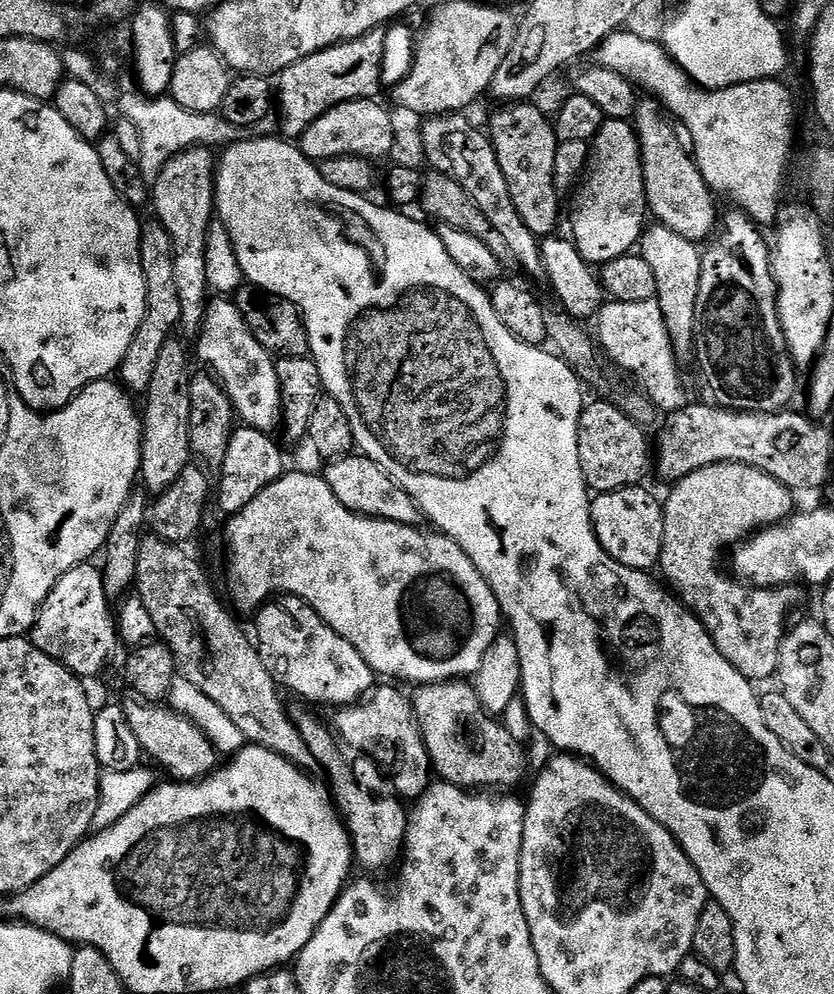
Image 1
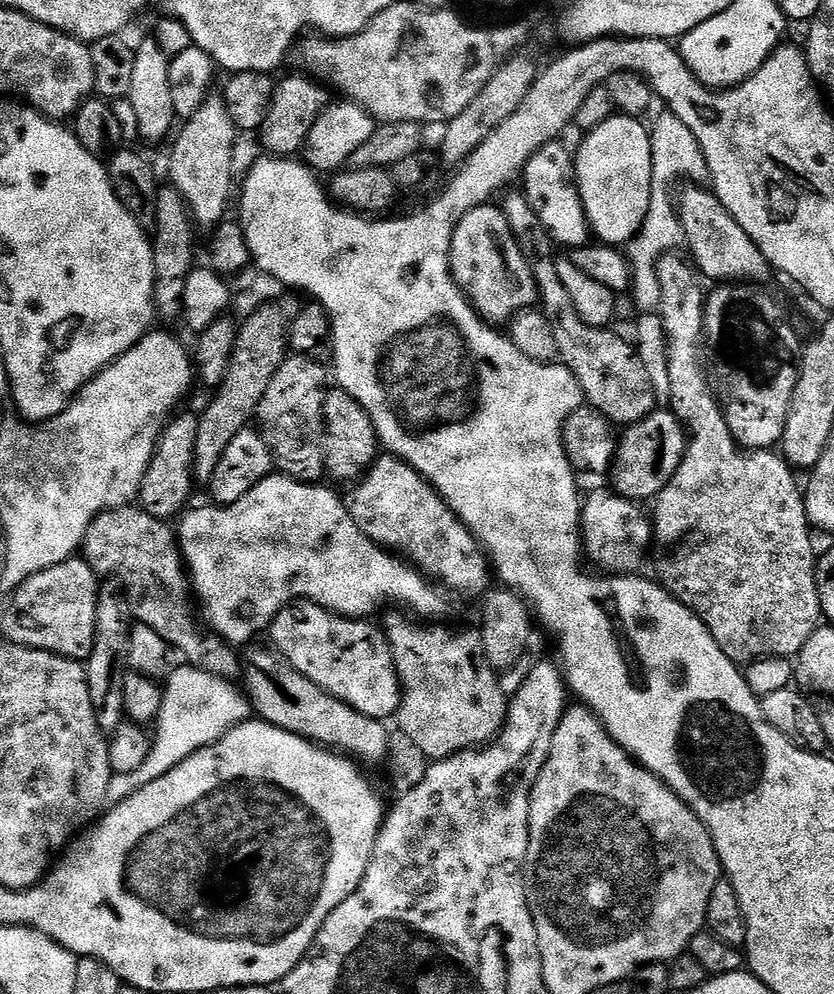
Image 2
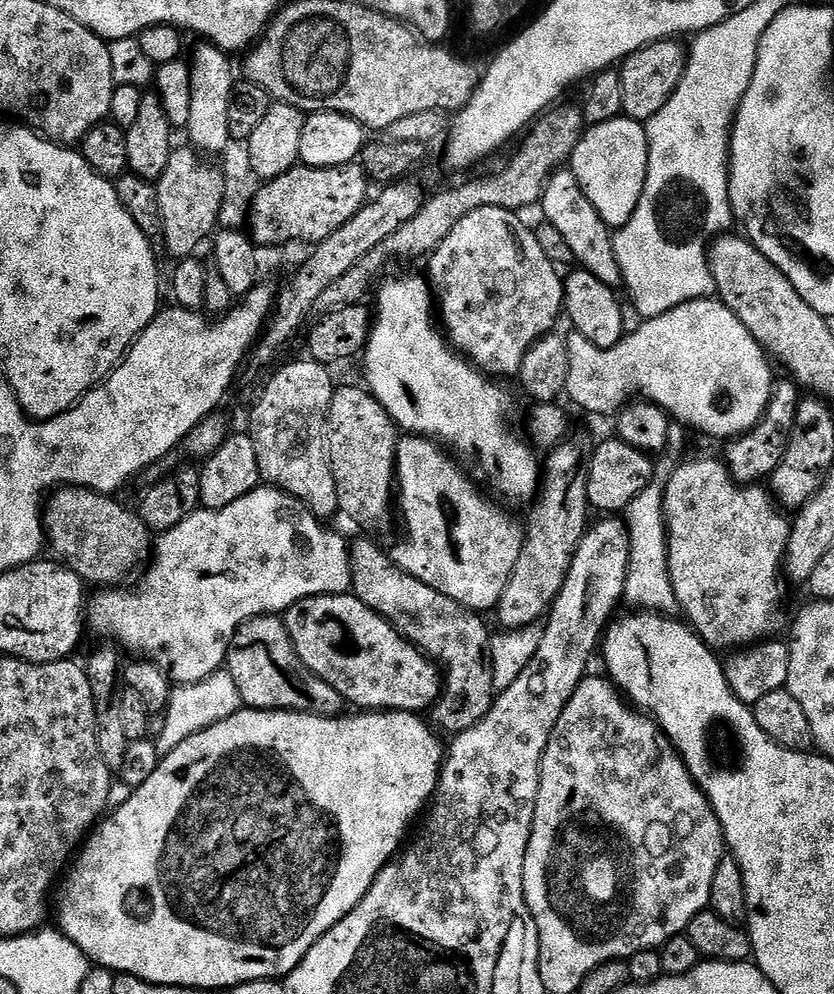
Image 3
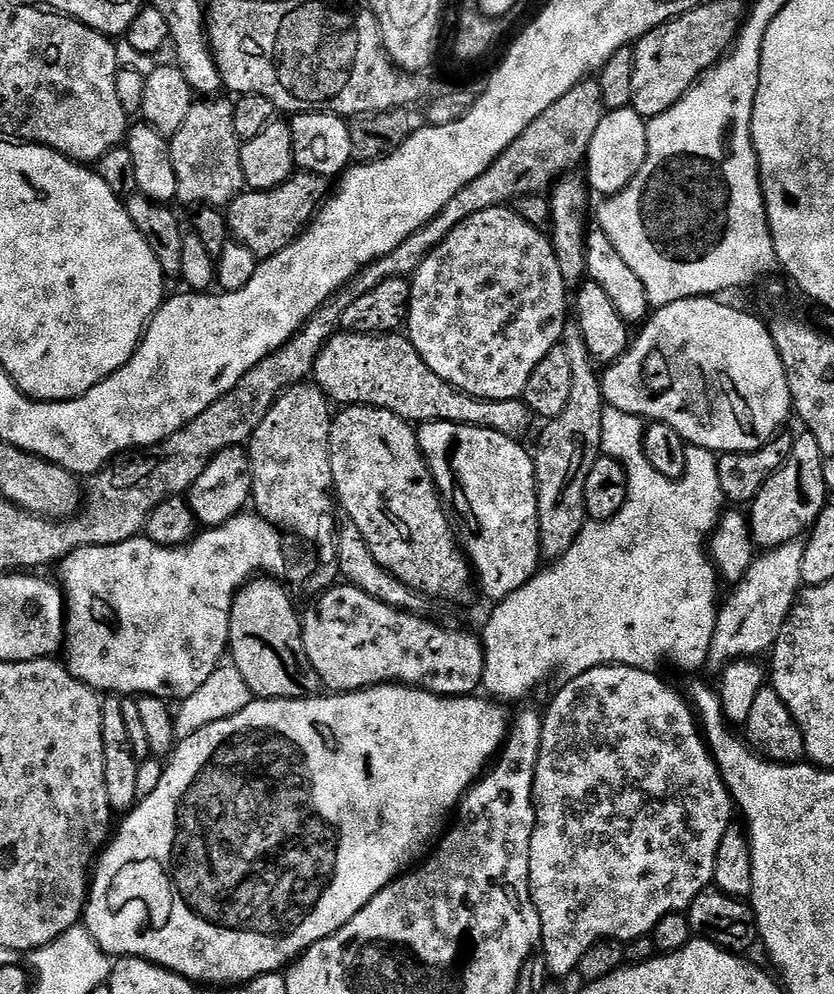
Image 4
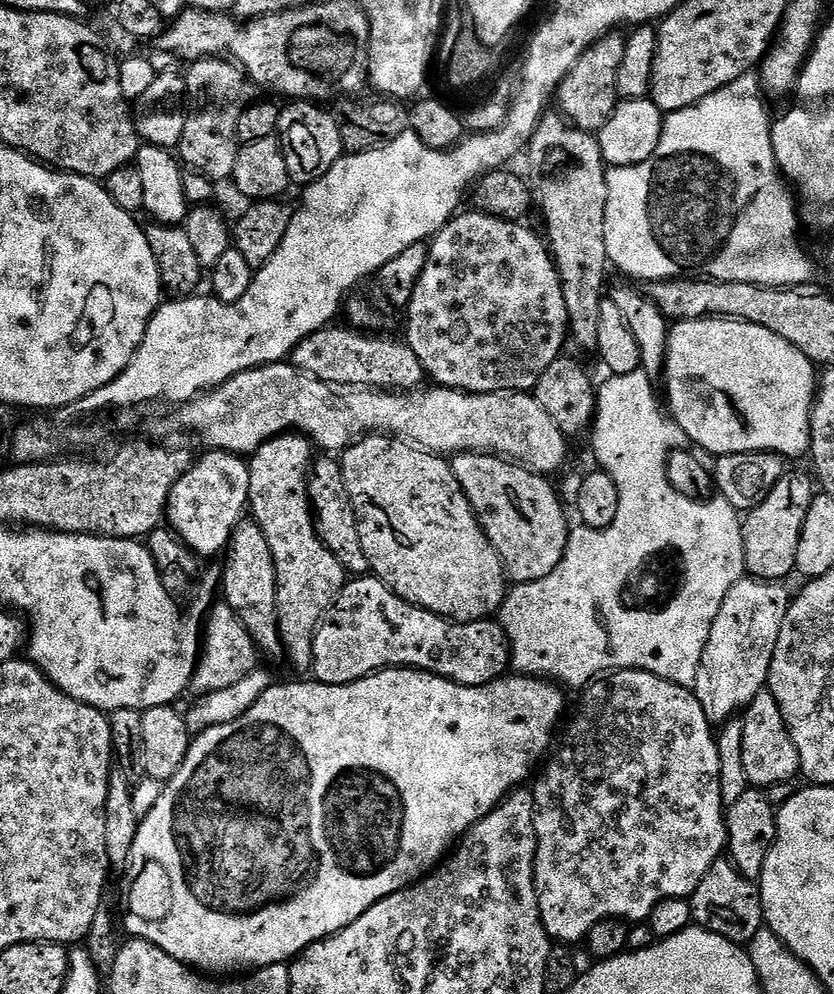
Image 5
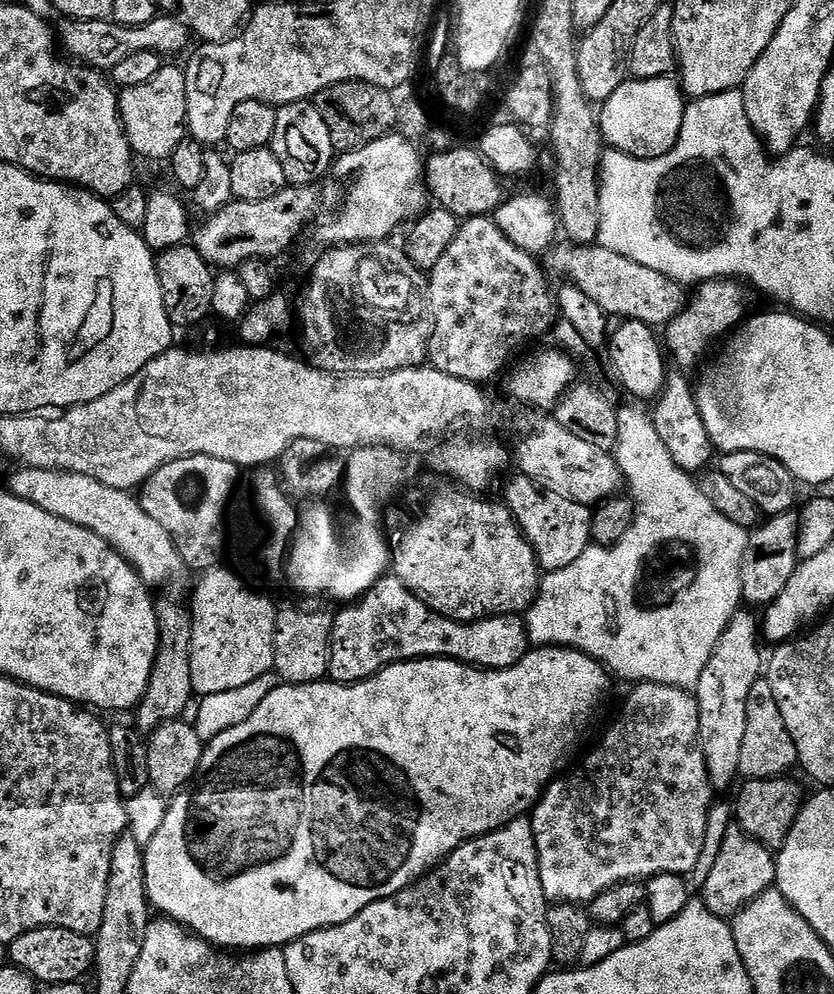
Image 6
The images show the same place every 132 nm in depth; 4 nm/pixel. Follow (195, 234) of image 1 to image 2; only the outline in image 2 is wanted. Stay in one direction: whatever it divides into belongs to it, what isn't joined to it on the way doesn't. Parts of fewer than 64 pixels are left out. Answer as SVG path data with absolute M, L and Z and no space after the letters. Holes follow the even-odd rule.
M220 94L209 95L198 114L183 121L182 127L184 129L181 132L179 129L171 141L172 153L168 156L168 176L173 184L171 187L183 201L195 227L212 230L225 219L228 199L234 196L232 155L236 152L238 133L234 122L230 122L230 114Z

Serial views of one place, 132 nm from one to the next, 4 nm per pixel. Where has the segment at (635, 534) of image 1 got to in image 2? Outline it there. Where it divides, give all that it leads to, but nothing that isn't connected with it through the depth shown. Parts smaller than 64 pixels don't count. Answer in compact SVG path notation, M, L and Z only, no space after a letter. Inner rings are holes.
M611 490L596 492L585 499L580 513L582 552L597 564L604 574L632 574L644 560L644 551L649 551L654 533L649 517L640 513L639 503L617 496Z

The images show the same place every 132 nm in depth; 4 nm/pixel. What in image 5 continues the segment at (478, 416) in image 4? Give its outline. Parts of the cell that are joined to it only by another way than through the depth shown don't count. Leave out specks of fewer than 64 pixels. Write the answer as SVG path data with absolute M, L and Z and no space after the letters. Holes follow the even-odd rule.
M329 326L310 334L292 352L291 367L331 384L381 390L411 390L425 383L426 373L414 350L403 339L387 340L384 336L363 336L348 328Z

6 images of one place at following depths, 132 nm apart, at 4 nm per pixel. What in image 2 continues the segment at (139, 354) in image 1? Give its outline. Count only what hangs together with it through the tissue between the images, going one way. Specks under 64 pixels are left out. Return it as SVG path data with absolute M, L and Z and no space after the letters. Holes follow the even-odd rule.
M157 191L154 201L154 217L156 216L156 236L151 237L152 253L154 254L154 270L156 271L156 285L152 291L154 308L164 316L181 315L180 302L184 293L184 279L194 267L192 261L192 232L194 224L190 219L183 201L175 191Z

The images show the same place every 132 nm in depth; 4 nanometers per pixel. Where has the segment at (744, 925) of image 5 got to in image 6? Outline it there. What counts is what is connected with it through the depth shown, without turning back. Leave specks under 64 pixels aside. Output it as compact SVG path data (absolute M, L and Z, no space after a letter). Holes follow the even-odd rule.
M732 826L726 831L722 848L715 859L715 865L707 877L702 891L702 899L710 914L731 921L754 898L758 898L767 888L776 882L776 856L773 849L768 848L761 840L746 834L739 826Z

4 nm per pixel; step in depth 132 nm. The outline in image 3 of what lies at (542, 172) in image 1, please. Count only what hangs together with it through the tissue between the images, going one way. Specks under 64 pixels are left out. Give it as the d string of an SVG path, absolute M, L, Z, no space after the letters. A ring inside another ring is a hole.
M557 170L552 173L552 177L544 186L543 208L543 219L552 224L554 230L558 230L558 234L562 234L566 246L574 250L576 264L583 271L592 272L594 278L609 286L621 283L620 263L612 245L613 229L609 228L606 222L602 222L598 210L594 210L590 198L586 198L582 186L578 186L578 178L572 171Z

